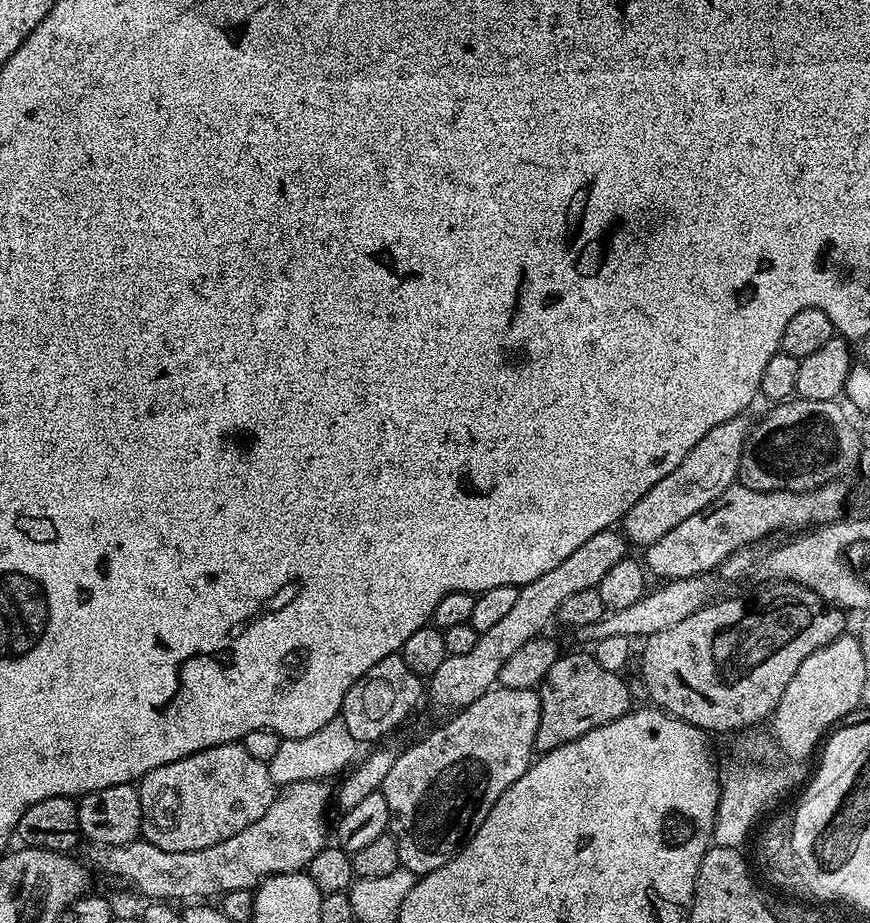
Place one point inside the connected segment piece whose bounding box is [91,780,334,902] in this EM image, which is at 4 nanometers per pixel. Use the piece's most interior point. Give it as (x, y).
(293, 830)

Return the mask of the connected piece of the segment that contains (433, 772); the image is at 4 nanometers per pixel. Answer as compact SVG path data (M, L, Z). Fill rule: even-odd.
M497 686L486 694L482 694L482 698L478 698L478 702L470 702L470 706L459 709L453 716L456 717L446 721L441 728L434 729L429 736L422 737L417 744L412 744L409 748L405 747L401 751L400 757L394 762L394 766L391 767L389 774L386 775L382 787L388 807L388 827L392 837L398 842L400 866L413 872L417 878L426 875L427 872L438 870L438 866L446 866L446 862L450 862L450 858L454 858L466 841L476 833L478 826L482 826L482 822L486 822L486 814L490 814L490 806L494 806L494 802L498 802L498 798L502 798L504 791L514 782L518 782L518 778L522 778L522 774L526 774L536 752L536 735L540 721L540 694L536 688L510 690Z

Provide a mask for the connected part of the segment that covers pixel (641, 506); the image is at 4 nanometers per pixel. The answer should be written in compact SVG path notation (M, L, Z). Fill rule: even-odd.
M739 415L722 422L722 426L714 426L714 430L710 430L710 434L706 434L706 438L702 438L702 442L698 442L698 446L694 446L690 454L686 454L686 458L662 478L662 482L650 486L650 490L630 506L622 521L622 531L629 545L647 546L658 542L662 534L674 530L674 526L690 518L690 514L698 514L702 506L710 506L718 494L737 483L742 450L750 431L749 421L744 419Z

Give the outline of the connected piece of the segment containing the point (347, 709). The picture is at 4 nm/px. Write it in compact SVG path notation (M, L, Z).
M399 654L387 656L382 658L382 662L370 666L370 670L366 670L366 674L362 674L362 678L358 678L350 690L346 690L339 719L346 722L346 730L354 734L356 741L361 745L371 745L391 737L388 735L415 710L416 703L420 696L422 700L425 692L421 677L416 676L410 666L406 666Z

